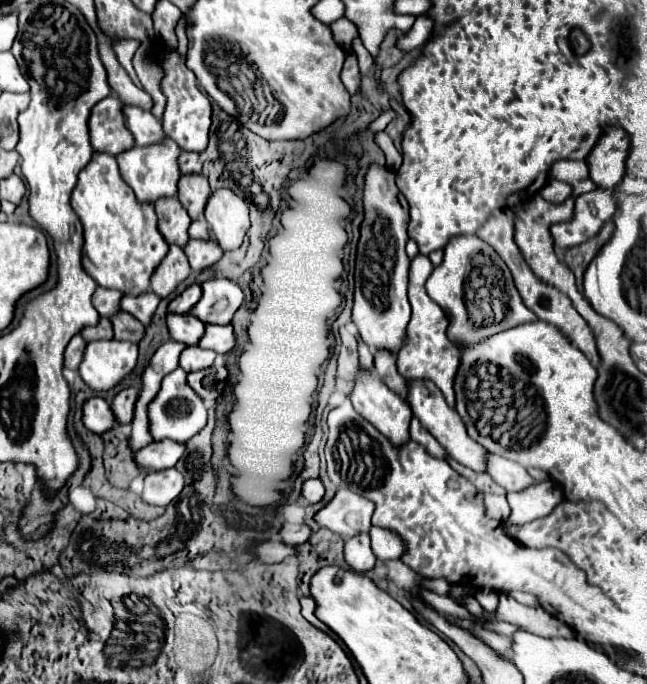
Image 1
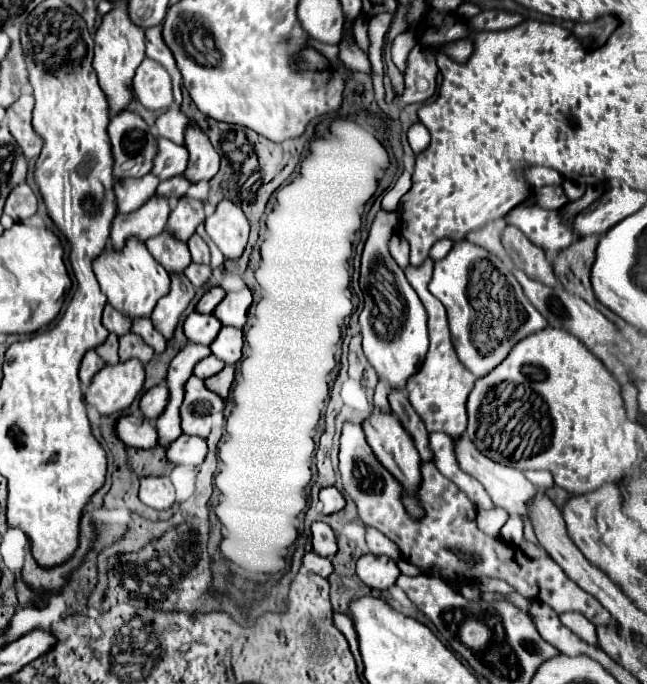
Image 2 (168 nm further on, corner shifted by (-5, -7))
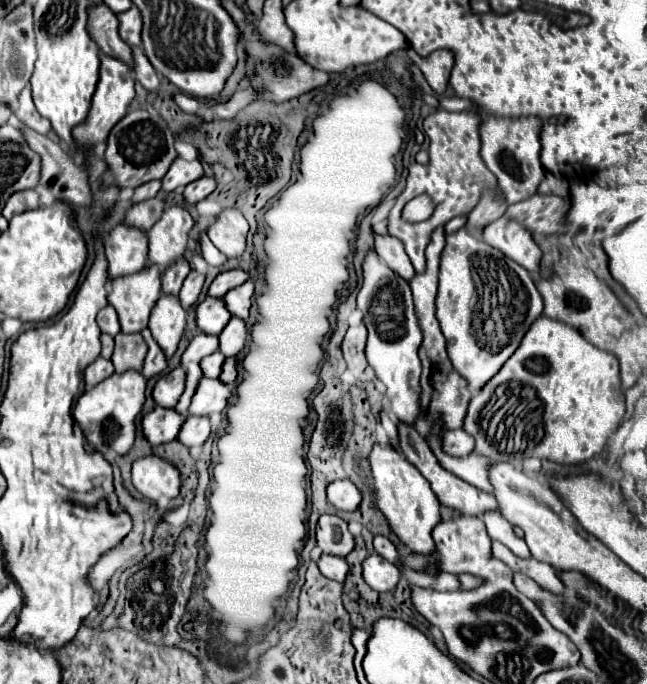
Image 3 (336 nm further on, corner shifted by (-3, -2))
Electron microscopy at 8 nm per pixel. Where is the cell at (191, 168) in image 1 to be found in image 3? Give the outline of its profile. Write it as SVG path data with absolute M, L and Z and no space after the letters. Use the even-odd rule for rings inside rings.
M161 192L161 196L153 198L153 200L145 200L145 202L139 202L135 204L127 216L125 216L125 226L131 226L131 228L139 228L141 232L149 232L151 226L161 218L163 214L163 198L165 198L165 192Z

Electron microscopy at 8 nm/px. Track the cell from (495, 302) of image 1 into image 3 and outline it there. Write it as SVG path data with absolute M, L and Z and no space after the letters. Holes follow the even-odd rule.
M465 228L447 236L447 246L441 254L441 272L439 272L439 290L435 298L437 320L441 332L447 340L447 354L453 368L467 380L473 394L477 394L507 362L507 358L517 350L521 338L529 326L541 316L543 300L537 292L529 272L517 262L507 258L497 248L485 244L483 240L471 236Z

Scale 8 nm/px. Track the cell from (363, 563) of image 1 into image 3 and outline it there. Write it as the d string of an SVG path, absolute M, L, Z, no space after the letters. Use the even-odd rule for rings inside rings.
M371 554L363 562L363 578L365 582L375 590L375 592L389 592L397 586L399 582L399 568L385 558Z

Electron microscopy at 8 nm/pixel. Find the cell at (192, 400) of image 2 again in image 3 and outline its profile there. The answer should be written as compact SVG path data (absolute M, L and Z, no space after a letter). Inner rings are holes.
M203 378L191 400L191 404L195 406L189 406L189 414L191 416L211 416L215 412L223 412L229 396L231 396L231 388L227 384L223 384L221 380Z

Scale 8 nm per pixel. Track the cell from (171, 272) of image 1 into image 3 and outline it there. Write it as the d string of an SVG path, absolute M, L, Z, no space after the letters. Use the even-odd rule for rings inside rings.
M161 296L155 304L149 320L149 330L155 342L161 346L167 360L175 354L179 340L187 324L187 314L179 304L177 296Z

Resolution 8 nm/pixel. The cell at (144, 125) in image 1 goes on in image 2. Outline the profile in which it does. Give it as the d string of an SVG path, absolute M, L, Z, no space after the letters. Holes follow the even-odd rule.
M157 137L157 155L153 159L151 173L163 181L167 177L183 173L185 167L187 167L187 149L183 145L173 143L171 139Z

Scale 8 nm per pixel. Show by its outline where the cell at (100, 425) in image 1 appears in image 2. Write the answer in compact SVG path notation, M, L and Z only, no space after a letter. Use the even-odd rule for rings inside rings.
M135 415L119 417L115 423L115 433L127 447L149 449L157 443L157 433L155 433L153 423Z

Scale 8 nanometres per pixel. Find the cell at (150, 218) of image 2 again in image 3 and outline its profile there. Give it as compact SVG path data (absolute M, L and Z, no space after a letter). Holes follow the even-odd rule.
M115 226L105 240L105 258L109 280L141 272L147 262L147 236L137 228Z

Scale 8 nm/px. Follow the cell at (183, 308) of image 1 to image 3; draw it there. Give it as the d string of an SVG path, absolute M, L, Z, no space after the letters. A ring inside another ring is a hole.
M229 270L229 272L223 272L219 274L213 284L209 286L209 296L213 298L223 298L229 290L241 286L245 280L249 280L251 274L249 272L243 272L243 270Z

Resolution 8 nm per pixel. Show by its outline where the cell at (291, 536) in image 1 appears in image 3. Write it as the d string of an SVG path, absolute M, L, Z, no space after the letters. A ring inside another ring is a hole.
M323 514L317 524L317 544L325 554L347 556L355 548L355 540L347 530L347 522L335 514Z

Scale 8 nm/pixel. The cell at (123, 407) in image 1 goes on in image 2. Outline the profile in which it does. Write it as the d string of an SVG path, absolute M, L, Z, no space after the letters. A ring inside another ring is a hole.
M163 383L145 391L139 401L139 409L143 417L151 421L155 421L155 417L163 411L163 405L167 405L167 387Z

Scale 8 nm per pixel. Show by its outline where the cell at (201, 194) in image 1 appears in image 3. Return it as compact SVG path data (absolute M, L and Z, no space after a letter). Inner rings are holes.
M171 206L163 212L161 220L149 230L149 264L161 270L169 268L185 256L193 218L185 208Z

